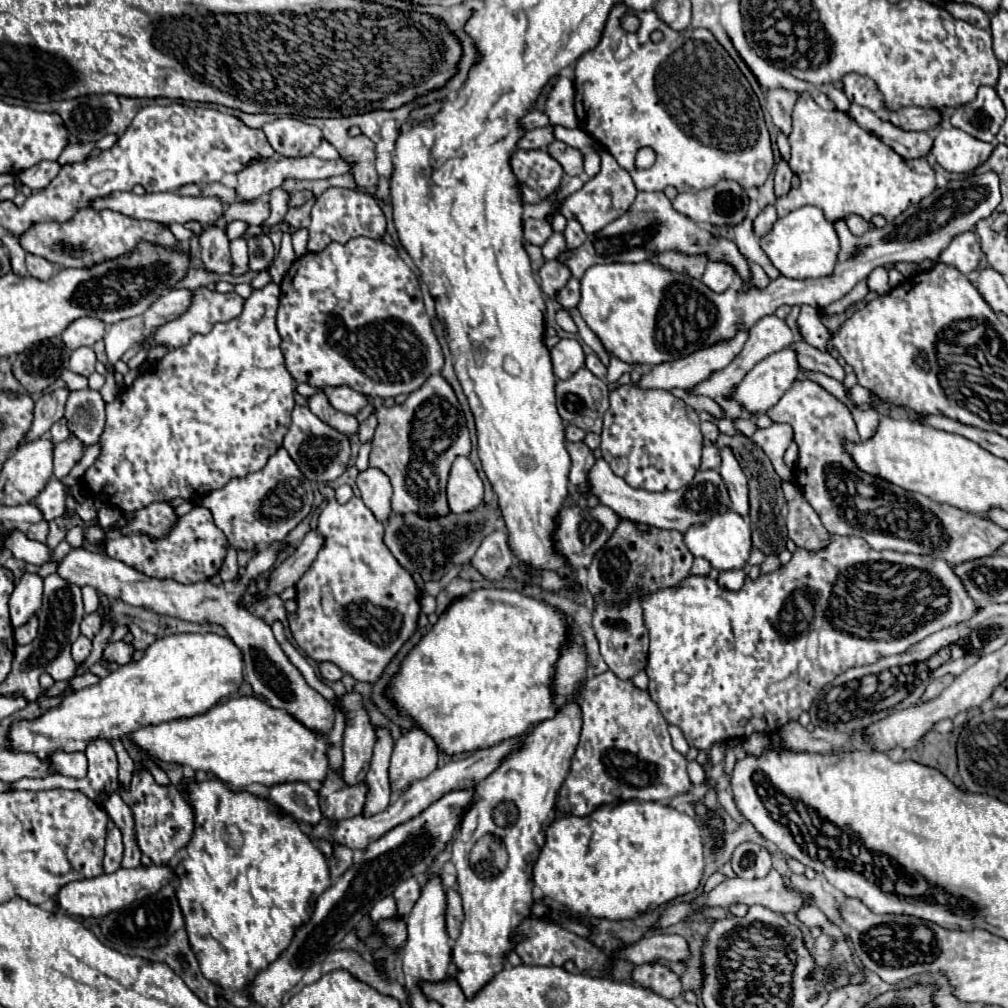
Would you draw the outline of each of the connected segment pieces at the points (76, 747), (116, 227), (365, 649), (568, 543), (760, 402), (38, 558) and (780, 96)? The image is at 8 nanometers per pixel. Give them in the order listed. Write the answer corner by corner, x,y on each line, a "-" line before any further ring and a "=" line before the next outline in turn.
171,634
171,636
165,636
165,638
159,638
155,640
143,654
141,660
137,662
129,662
133,658
133,646
131,644
125,644
125,642
109,642
105,652
103,652
103,658
107,658
109,662
119,662
123,666
119,666
117,670
109,672
105,678
101,678
97,684
93,686
87,686
83,690
69,690
63,694
61,698
61,704
59,706
53,706
53,708
47,708
39,718
35,720
15,720
11,726
9,726
9,734
7,734
7,740
9,740
9,746
11,746
11,752
27,752
27,754
35,754
37,758
41,760
49,760
55,752
85,752
87,744
101,738
101,740
123,740
127,738
129,734
133,734
135,730
139,730
141,726
149,726
149,724
161,724
161,722
171,722
171,720
179,720
179,718
191,718
191,716
197,716
197,714
203,714
207,712
211,706
215,706
221,698
233,694
241,682
243,682
243,656
241,656
241,650
233,644
231,638
225,638
225,636
219,636
219,634
=
93,208
77,210
77,214
73,214
73,218
69,218
69,222
35,224
31,230
27,230
23,236
19,236
19,242
25,252
43,256
45,260
65,266
65,268
85,268
85,266
99,264
103,260
117,258
117,256
133,250
141,240
177,250
175,236
161,224
149,222
149,220
135,220
135,218
129,218
129,216
113,212
113,210
97,212
=
321,486
321,490
327,498
327,506
319,514
317,534
325,538
325,546
321,546
309,570
295,584
297,610
293,614
287,614
289,628
297,646
309,658
317,662
333,662
355,680
375,682
389,660
403,646
403,642
407,642
415,632
421,592
417,590
411,574
397,562
397,558
393,558
393,554
385,546
383,524
375,520
373,512
363,504
363,500
353,496
349,504
339,504
329,486
=
567,506
561,510
557,518
557,530
555,530
555,548
561,556
569,560
573,568
587,568
595,556
595,552
611,538
613,530
617,528
617,522
621,522
619,514
613,514
607,506
=
781,350
781,352
771,354
769,358
763,358
761,362
757,362
757,366
753,366
753,370
749,370
749,374
735,386
735,390
731,392
729,398
733,398
741,406
743,412
761,416
761,414
765,414
765,410
769,410
769,406
775,406
781,400
785,390
789,390
789,386
793,384
797,372
799,372
799,364
797,364
795,352
=
15,526
3,534
3,550
11,552
13,558
35,564
35,566
47,564
53,554
53,550
47,544
27,538
27,534
=
769,90
767,94
767,110
773,118
775,128
779,128
785,136
791,132
791,112
799,94
791,90

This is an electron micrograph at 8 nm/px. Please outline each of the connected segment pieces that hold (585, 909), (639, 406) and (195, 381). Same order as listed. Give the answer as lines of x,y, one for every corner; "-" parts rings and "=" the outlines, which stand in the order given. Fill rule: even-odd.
619,802
613,806
599,806
585,818
563,816
553,820
545,832
545,846
533,864
533,884
543,896
563,904
575,914
625,920
637,918
647,910
655,910
677,896
697,890
703,868
703,836
699,824
691,816
659,802
=
619,386
609,394
609,410
603,418
603,460
633,488
647,492
679,490
693,480
701,466
703,434
699,424
699,414
667,390
=
269,282
265,288
255,290
247,298
245,308
243,308
239,318
233,318
229,322
221,322
221,324
213,326
213,330
209,334
195,334
191,338
191,342
183,348
169,350
149,370
141,372
133,380
131,386
127,386
123,392
119,392
115,402
107,404
107,422
105,422
105,430
99,438
101,452
99,452
97,460
93,462
93,466
89,466
85,476
83,476
87,490
91,492
91,496
95,500
99,500
99,502
105,500
105,502
109,502
111,506
115,506
123,512
135,512
135,510
141,510
141,506
149,506
153,502
167,502
171,498
183,498
183,500
199,502
205,494
225,486
231,478
245,476
245,474
261,470
265,466
265,462
269,460
269,456
273,456
281,448
283,436
285,436
285,432
289,428
289,422
291,422
291,412
293,412
295,400
293,400
293,378
285,368
285,358
283,358
283,352
281,352
281,336
279,336
277,326
275,326
275,314
277,314
277,306
279,306
279,292
281,290
275,282

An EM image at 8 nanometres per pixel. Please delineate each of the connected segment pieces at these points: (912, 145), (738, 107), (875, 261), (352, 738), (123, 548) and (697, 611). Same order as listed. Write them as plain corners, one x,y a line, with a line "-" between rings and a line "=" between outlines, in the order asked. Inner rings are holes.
851,104
847,114
865,130
877,134
887,146
891,146
899,156
903,158
919,158
927,156
931,150
931,136
927,132
907,132
897,126
893,126
889,120
883,120
875,116
871,110
865,110
863,106
=
625,4
613,6
599,44
575,62
575,112
579,118
579,128
605,146
619,166
631,174
637,190
651,192
665,190
665,186
675,186
677,192
703,190
723,178
735,180
743,188
763,186
775,166
769,132
751,84
741,74
727,50
709,30
687,28
675,32
665,26
665,22
661,22
653,10
637,12
641,26
637,32
629,34
621,26
623,14
627,14
-
655,30
663,34
661,42
651,40
651,32
-
623,34
629,38
631,56
625,60
615,60
613,52
617,50
-
641,146
651,146
657,152
655,164
647,170
635,170
635,154
=
993,172
969,174
965,180
953,180
949,184
949,188
937,188
923,198
919,206
907,208
893,224
871,228
863,236
853,236
845,222
839,220
835,228
841,240
841,254
831,276
805,280
779,276
767,288
751,286
747,292
729,288
717,294
701,280
689,278
685,272
669,272
649,260
639,264
597,264
581,278
581,302
577,310
597,334
607,354
627,364
657,366
689,356
695,350
733,338
737,330
749,330
759,318
773,314
783,304
825,308
843,298
877,266
889,266
893,262
937,262
939,254
957,234
973,230
977,220
991,216
1001,202
999,178
=
345,694
341,700
347,708
347,726
343,734
343,782
353,786
365,780
373,756
375,732
357,694
=
195,506
189,514
177,518
173,530
165,538
145,538
145,534
127,534
107,540
107,556
117,558
129,568
159,580
175,580
179,584
195,584
215,576
227,554
227,538
215,526
207,508
=
831,534
829,546
825,546
821,550
809,552
809,550
797,548
793,552
793,558
775,572
759,574
757,580
751,580
747,576
747,582
737,592
723,590
709,576
689,576
679,586
665,588
665,590
653,592
653,594
647,594
645,590
639,590
633,596
639,596
643,600
645,626
647,626
649,636
651,636
651,646
649,646
649,656
647,656
647,666
645,666
645,672
649,676
647,692
651,694
653,702
659,706
663,718
669,724
675,724
675,726
681,728
689,746
695,746
695,748
701,748
701,750
709,750
713,744
721,744
721,742
727,742
731,738
745,738
753,732
779,730
783,724
787,724
789,720
797,720
801,712
809,710
813,698
821,692
821,688
827,686
829,682
833,682
845,670
855,668
855,666
873,664
873,662
877,662
879,658
885,658
885,656
901,654
901,652
909,650
909,646
921,642
923,638
927,638
927,636
931,636
931,634
935,634
943,628
957,626
959,622
969,620
979,610
977,604
973,602
973,598
969,598
965,586
961,586
961,578
957,578
957,574
953,574
953,568
945,560
929,558
929,556
917,556
917,554
903,554
903,552
895,552
895,550
877,552
863,538
853,538
853,536
841,538
837,534
-
677,672
687,674
689,680
685,684
677,684
675,682

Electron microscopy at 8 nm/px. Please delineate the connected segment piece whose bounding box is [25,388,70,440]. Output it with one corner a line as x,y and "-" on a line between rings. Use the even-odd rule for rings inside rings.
60,388
47,392
47,394
41,394
37,398
33,426
29,428
29,434
25,436
25,440
37,440
45,436
53,424
64,417
69,392
67,388

